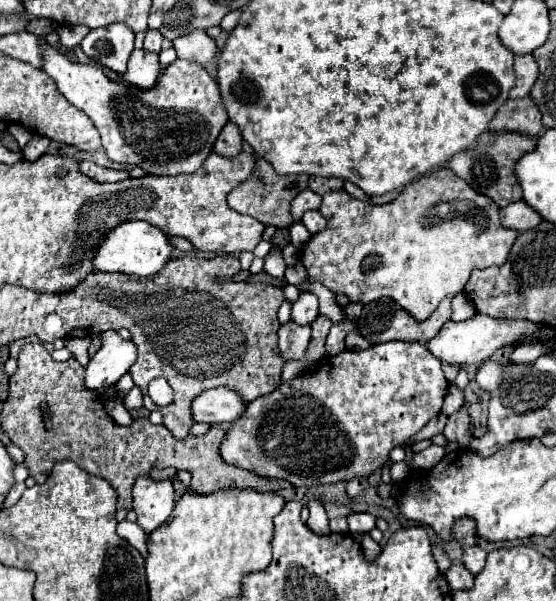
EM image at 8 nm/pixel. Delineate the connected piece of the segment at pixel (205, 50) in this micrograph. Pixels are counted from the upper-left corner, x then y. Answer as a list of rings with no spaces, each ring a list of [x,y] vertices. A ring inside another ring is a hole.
[[[192,31],[188,35],[176,37],[172,45],[178,53],[178,59],[198,63],[202,67],[206,67],[208,63],[214,63],[218,57],[218,47],[214,39],[208,37],[204,31]]]

